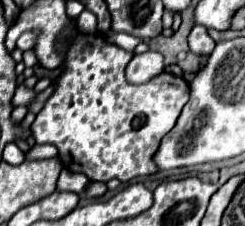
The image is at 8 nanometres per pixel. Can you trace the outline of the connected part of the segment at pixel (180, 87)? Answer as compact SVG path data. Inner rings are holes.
M76 31L70 39L58 39L58 51L64 53L62 73L56 79L54 91L44 103L42 111L32 123L32 135L38 145L50 143L58 149L58 157L68 171L84 173L92 181L110 181L118 177L120 181L130 181L140 175L150 175L156 171L152 155L158 149L160 139L174 127L182 107L188 101L188 87L182 77L160 73L148 83L130 85L125 78L125 68L134 53L124 51L106 41L104 33L86 35Z

